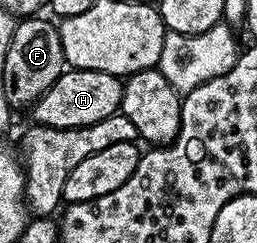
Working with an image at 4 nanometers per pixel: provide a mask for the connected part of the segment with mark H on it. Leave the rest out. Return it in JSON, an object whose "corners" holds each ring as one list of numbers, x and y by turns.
{"corners":[[93,69,77,71,64,70,57,81,30,108,34,122,40,127,56,127,57,129,73,129,85,125,97,125,97,121,105,121,105,117,116,114,121,105,124,80,118,75,97,73]]}

